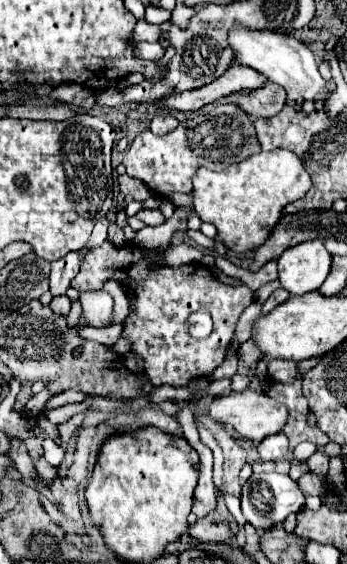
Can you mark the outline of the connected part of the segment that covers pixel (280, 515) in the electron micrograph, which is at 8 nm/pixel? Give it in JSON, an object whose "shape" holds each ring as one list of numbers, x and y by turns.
{"shape":[[277,472,257,474,257,476,251,476,243,484,241,510,247,518,247,522,253,524,257,530,263,530,265,526,281,524,287,518,287,514,299,512,303,506,305,506,305,496,297,488,297,482,293,482,289,476,283,476,283,474,277,474]]}

